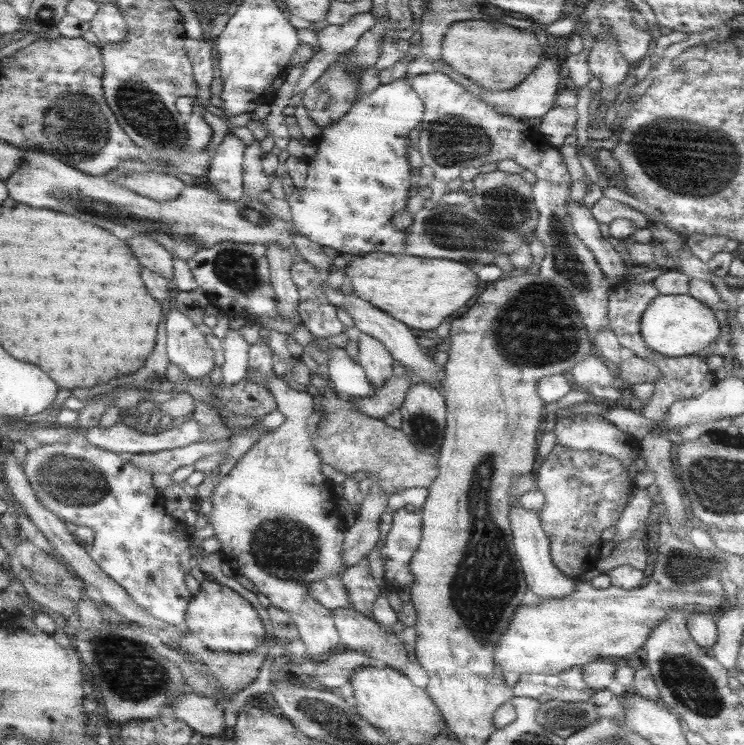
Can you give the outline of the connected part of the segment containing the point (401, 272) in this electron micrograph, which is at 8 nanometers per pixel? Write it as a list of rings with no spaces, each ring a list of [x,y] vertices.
[[[365,253],[345,265],[345,277],[352,294],[374,308],[383,310],[409,329],[434,330],[445,318],[475,296],[477,280],[467,266],[450,259],[413,258],[405,254]]]

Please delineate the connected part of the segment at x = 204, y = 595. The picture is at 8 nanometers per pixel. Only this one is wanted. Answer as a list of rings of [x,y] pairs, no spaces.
[[[205,578],[199,591],[191,595],[185,609],[185,624],[191,634],[211,651],[221,653],[246,653],[266,642],[263,624],[251,604],[235,591]]]

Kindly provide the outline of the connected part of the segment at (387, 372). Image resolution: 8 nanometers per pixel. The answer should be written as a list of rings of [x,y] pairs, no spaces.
[[[360,333],[357,337],[356,362],[361,366],[363,374],[367,376],[367,383],[370,383],[377,391],[383,387],[387,378],[392,376],[391,364],[393,359],[381,342],[375,338]]]

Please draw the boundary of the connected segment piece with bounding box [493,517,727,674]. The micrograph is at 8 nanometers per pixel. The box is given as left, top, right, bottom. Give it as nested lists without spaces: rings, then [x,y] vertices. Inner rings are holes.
[[[665,517],[658,519],[657,556],[653,564],[653,570],[645,586],[639,586],[631,590],[623,590],[609,585],[605,589],[591,587],[589,581],[577,581],[571,593],[567,597],[559,599],[547,599],[539,604],[519,605],[513,612],[513,618],[509,620],[507,628],[497,640],[497,646],[493,650],[493,662],[495,670],[501,668],[501,674],[557,674],[572,666],[582,667],[587,661],[593,659],[609,659],[611,657],[626,658],[627,654],[633,654],[642,648],[649,631],[665,617],[669,609],[681,609],[692,606],[699,612],[711,612],[725,608],[725,591],[720,584],[721,570],[717,566],[719,552],[709,550],[698,550],[691,546],[688,538],[673,538],[671,528]]]

